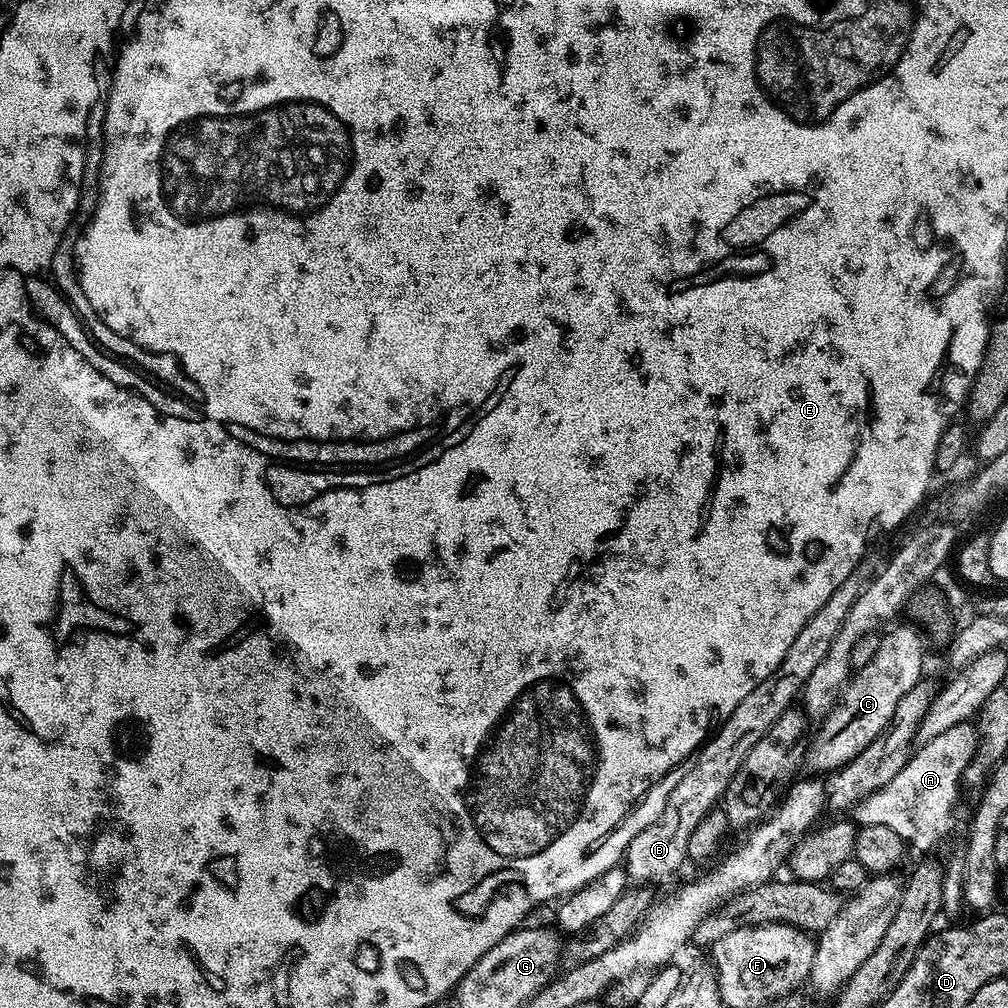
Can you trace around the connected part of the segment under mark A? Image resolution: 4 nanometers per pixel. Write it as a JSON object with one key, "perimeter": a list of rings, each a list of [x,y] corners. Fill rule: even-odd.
{"perimeter":[[[967,722],[958,726],[950,726],[950,730],[938,734],[938,738],[930,738],[930,742],[919,745],[915,749],[917,752],[912,757],[901,763],[900,769],[870,798],[866,798],[853,808],[850,816],[857,825],[860,826],[886,826],[898,834],[898,838],[904,840],[905,845],[917,848],[920,852],[928,852],[931,848],[936,848],[952,832],[952,819],[956,816],[956,799],[960,796],[960,779],[964,776],[964,771],[973,767],[978,751],[978,728],[975,723]]]}

